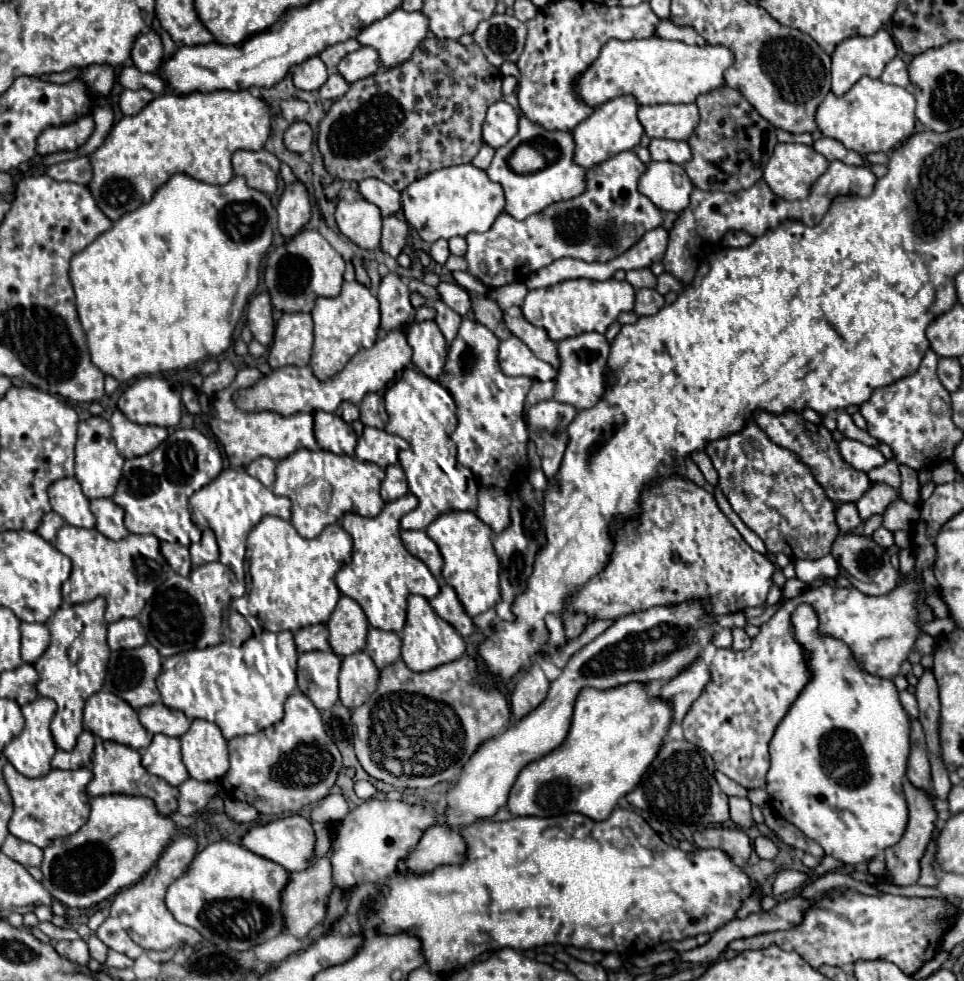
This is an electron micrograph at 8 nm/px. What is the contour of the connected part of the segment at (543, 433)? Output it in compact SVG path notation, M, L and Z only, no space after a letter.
M542 400L528 410L528 432L534 440L538 454L542 456L544 446L554 448L552 458L542 458L542 470L546 478L556 478L564 450L568 446L568 426L576 416L572 404L562 404L556 400Z

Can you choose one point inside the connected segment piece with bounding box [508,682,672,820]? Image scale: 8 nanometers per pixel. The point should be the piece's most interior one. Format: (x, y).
(615, 733)

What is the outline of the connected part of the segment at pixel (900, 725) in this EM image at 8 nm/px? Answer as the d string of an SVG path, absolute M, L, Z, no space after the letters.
M800 604L794 614L792 614L792 630L794 630L794 638L796 642L800 642L804 656L806 656L806 666L810 670L810 682L808 686L804 686L804 690L798 694L796 702L790 706L788 714L780 720L780 724L776 726L776 732L770 740L770 770L766 776L766 790L770 794L770 806L788 822L792 822L796 828L800 828L810 840L818 842L826 856L832 856L844 864L856 866L862 862L872 860L874 856L878 856L878 852L882 852L888 846L894 846L908 824L908 808L906 808L906 798L902 792L902 778L906 774L906 766L908 766L908 750L910 750L910 716L906 714L906 710L902 708L900 700L898 700L898 690L894 686L892 680L880 678L876 674L866 672L854 658L854 654L850 652L850 648L840 642L838 638L832 638L830 634L822 634L818 628L818 614L814 612L814 608L810 604Z

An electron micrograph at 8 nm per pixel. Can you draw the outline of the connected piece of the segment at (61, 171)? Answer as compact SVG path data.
M78 156L78 158L66 160L66 162L58 162L58 164L48 166L46 174L58 182L70 180L76 184L88 184L92 178L92 166L86 156Z

